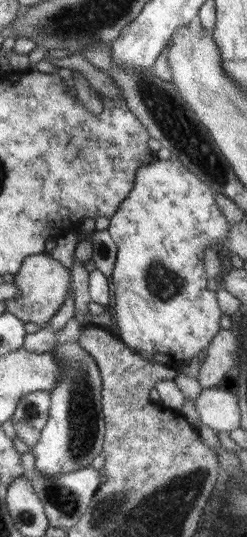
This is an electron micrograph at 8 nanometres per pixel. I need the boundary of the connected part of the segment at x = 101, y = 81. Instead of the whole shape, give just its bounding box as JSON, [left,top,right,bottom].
[46,53,121,98]

